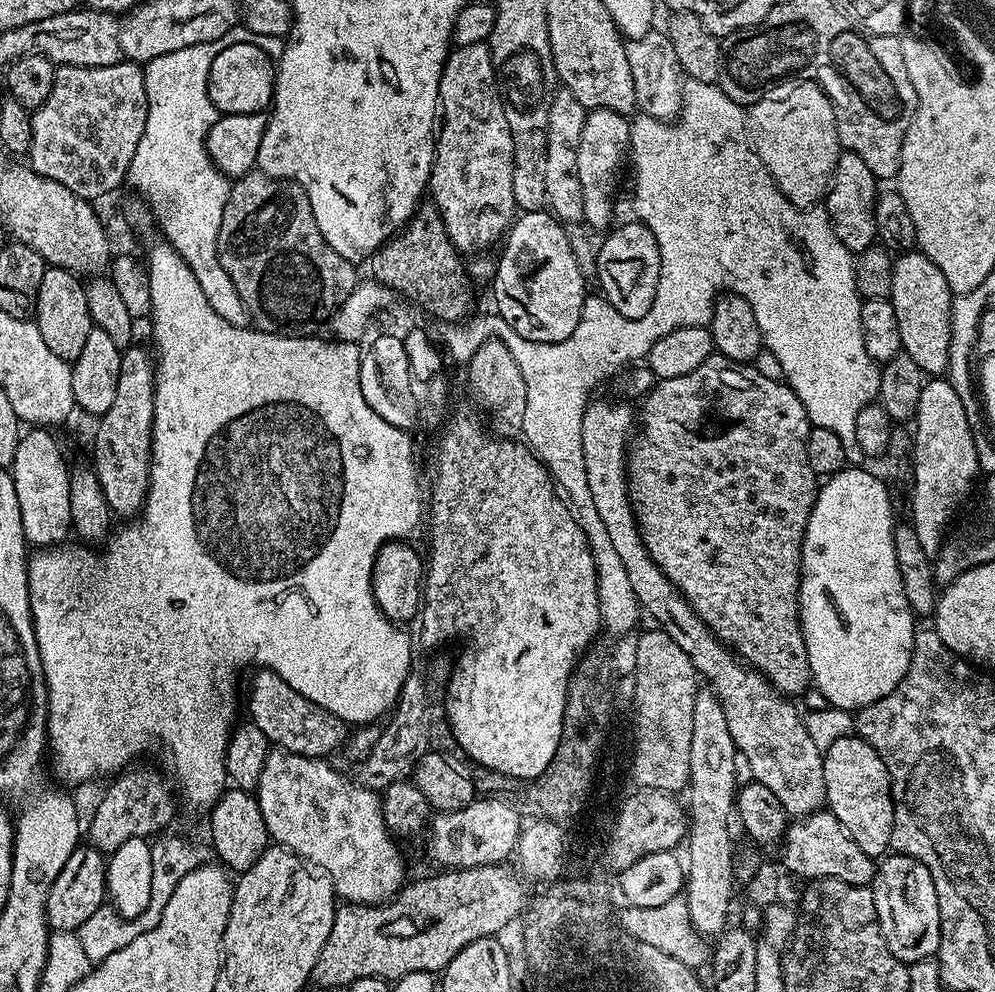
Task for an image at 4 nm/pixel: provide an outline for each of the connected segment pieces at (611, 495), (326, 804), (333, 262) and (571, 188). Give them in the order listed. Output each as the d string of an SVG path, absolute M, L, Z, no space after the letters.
M593 399L588 405L582 418L582 455L586 457L586 482L590 485L590 495L594 497L594 506L598 506L598 514L610 533L610 543L622 557L626 566L626 575L630 577L630 586L634 589L636 601L641 609L648 612L657 620L659 627L686 654L690 654L690 662L694 662L697 673L709 680L711 691L715 692L718 702L722 702L722 710L726 714L726 726L730 730L730 738L734 738L739 755L746 758L751 779L755 783L767 786L774 798L782 802L785 812L792 818L811 816L825 807L826 782L824 781L824 757L822 750L814 746L814 738L806 730L801 713L789 697L779 693L772 687L761 672L748 667L731 647L723 644L719 638L696 616L696 611L690 607L688 600L681 594L674 584L662 574L662 570L650 558L646 546L640 537L640 530L636 526L636 516L632 513L632 503L628 501L628 473L626 471L626 449L630 444L630 437L634 432L634 412L616 400Z
M269 751L254 793L268 835L327 876L341 901L385 903L405 887L406 879L400 848L382 818L381 797L349 777L348 781L328 763L315 756Z
M259 170L246 173L229 187L228 201L220 219L216 249L218 250L218 262L222 266L222 270L226 270L230 282L234 282L234 290L238 290L238 298L242 298L244 309L248 312L249 321L259 328L261 332L273 332L279 336L313 335L317 331L316 327L323 320L324 323L331 321L332 317L336 315L336 311L343 306L346 298L355 290L358 283L358 275L356 276L357 265L353 261L342 258L342 254L338 254L338 250L334 250L334 246L330 246L322 238L322 230L318 230L318 222L314 222L314 210L310 206L304 189L295 180L280 180L276 176L268 176L265 172Z
M557 91L550 102L550 122L546 138L546 198L553 216L565 226L580 224L582 214L582 182L578 182L578 142L582 142L582 126L586 110L574 94Z

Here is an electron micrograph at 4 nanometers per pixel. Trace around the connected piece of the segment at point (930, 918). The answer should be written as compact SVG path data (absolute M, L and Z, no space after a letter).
M888 854L877 863L876 877L870 887L874 894L874 906L880 929L890 954L894 954L894 958L898 958L906 965L935 957L940 951L940 915L938 914L938 894L934 890L934 878L930 878L930 870L926 870L922 862L909 856Z

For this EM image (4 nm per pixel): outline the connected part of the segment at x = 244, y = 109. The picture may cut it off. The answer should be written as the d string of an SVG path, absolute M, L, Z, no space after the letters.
M228 44L210 62L208 97L220 114L254 114L271 105L272 91L276 89L277 65L256 44Z

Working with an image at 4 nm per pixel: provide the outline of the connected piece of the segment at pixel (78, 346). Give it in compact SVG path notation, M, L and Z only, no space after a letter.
M48 266L42 274L34 307L34 319L38 326L38 334L42 334L46 346L50 346L50 350L54 354L58 354L58 358L69 362L76 360L78 354L82 354L86 338L94 327L90 306L86 302L84 293L85 285L82 280L80 284L80 280L81 277L75 272Z

